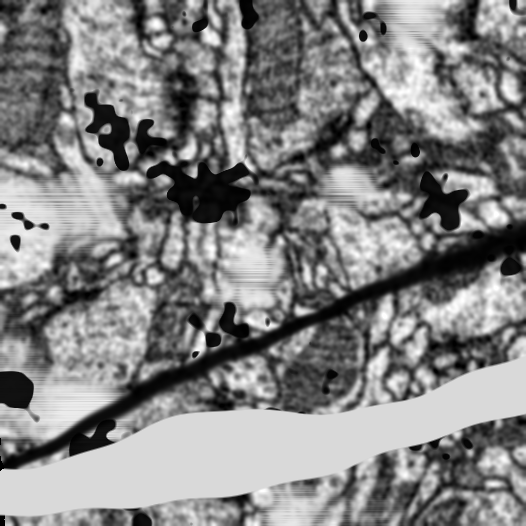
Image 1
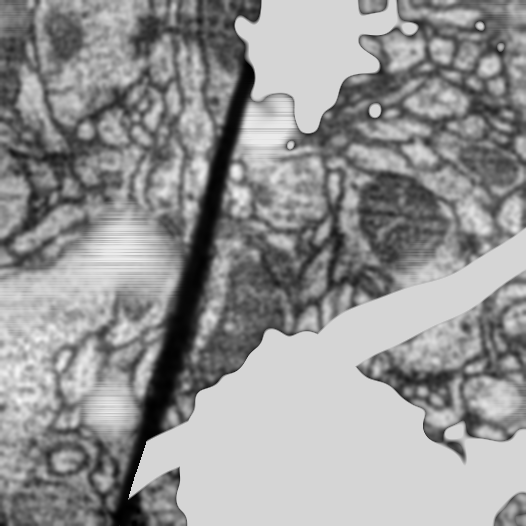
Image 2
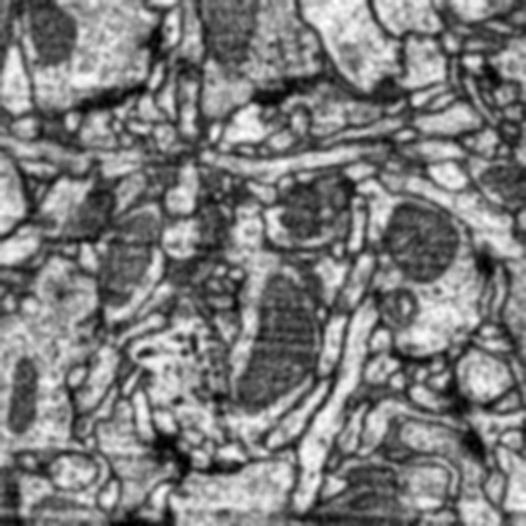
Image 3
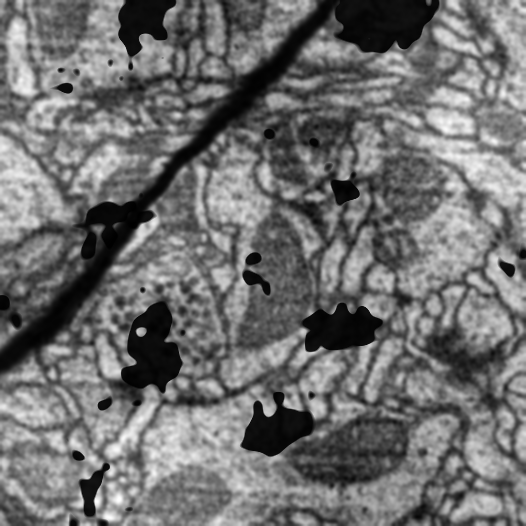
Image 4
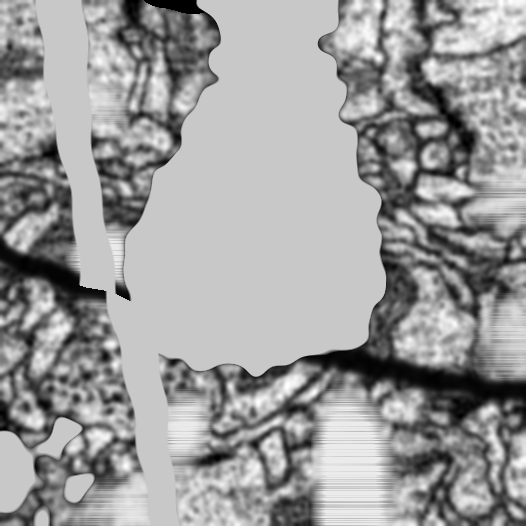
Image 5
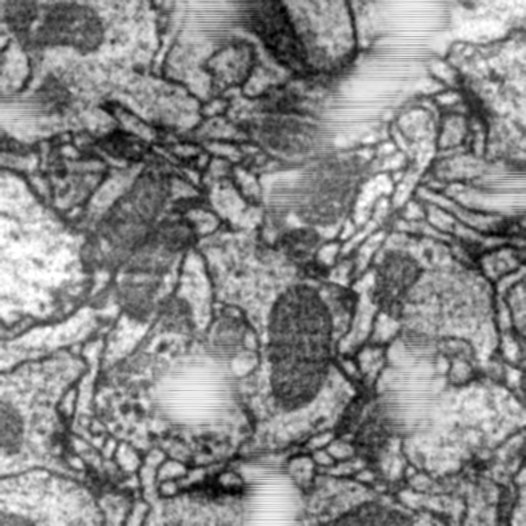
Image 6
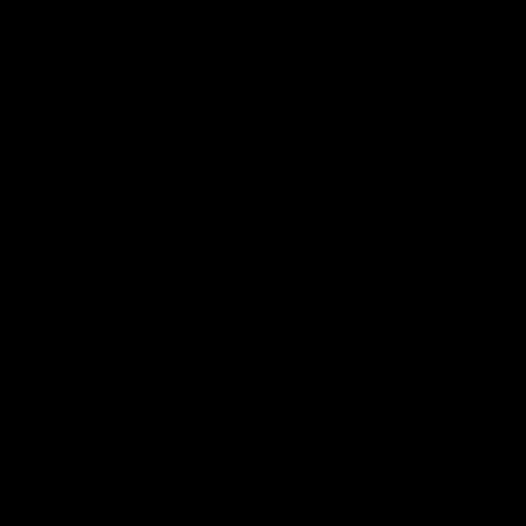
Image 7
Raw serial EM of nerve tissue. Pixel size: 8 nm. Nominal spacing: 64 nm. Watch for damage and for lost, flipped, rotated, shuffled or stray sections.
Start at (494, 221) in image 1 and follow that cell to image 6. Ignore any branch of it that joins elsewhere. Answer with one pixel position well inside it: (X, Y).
(475, 199)

